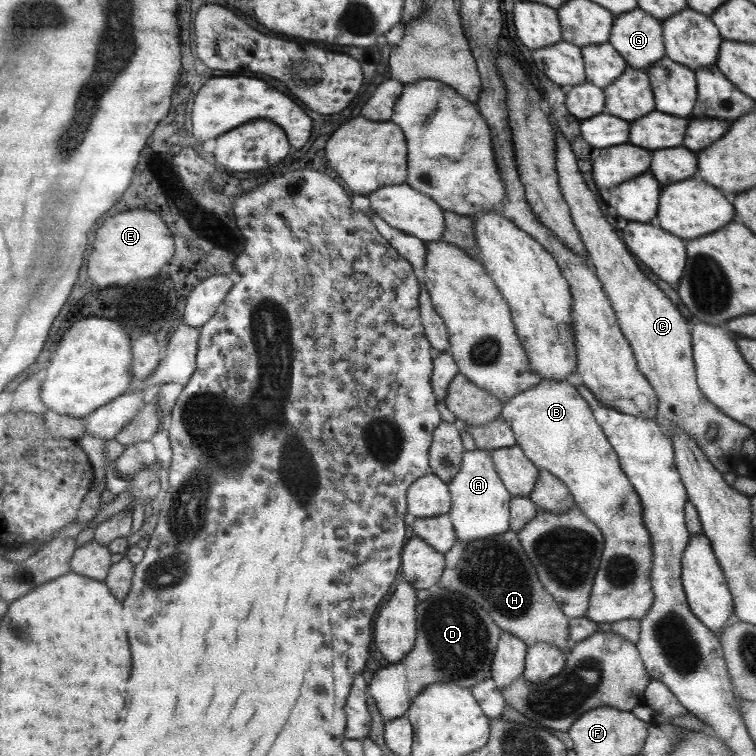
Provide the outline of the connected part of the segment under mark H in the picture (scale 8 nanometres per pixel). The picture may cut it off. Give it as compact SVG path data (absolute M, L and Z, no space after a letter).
M511 528L499 535L473 540L467 543L456 542L450 551L443 553L446 559L446 568L438 583L439 587L458 590L464 596L476 601L480 608L486 609L495 619L502 632L510 632L512 636L518 636L529 647L545 642L554 644L560 650L571 650L576 642L571 640L570 619L559 607L555 597L544 588L536 573L535 565L531 563L527 553L524 552L519 533Z

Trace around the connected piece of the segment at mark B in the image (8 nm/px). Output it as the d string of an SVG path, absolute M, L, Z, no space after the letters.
M543 379L535 387L522 391L503 403L503 419L511 424L518 445L535 463L536 468L551 472L559 477L575 497L575 506L603 531L605 543L602 562L595 577L594 590L591 592L590 606L586 618L599 622L615 623L617 620L640 620L652 606L654 593L650 574L652 574L652 547L650 533L644 526L643 503L634 485L628 480L619 461L614 446L607 440L602 426L595 419L587 400L578 388L567 380Z

